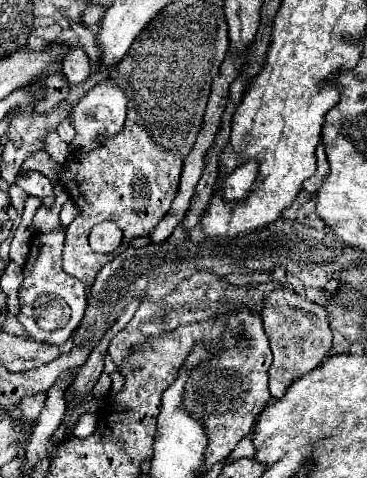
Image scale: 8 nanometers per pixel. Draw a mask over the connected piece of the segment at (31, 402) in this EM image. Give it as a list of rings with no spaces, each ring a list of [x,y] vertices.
[[[37,394],[37,396],[29,396],[29,400],[21,400],[19,408],[21,408],[21,414],[19,414],[19,420],[25,418],[25,420],[37,420],[41,408],[43,408],[43,402],[45,402],[45,394]]]

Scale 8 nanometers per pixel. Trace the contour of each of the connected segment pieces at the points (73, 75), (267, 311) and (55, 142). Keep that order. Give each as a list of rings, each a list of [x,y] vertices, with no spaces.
[[[71,48],[65,56],[63,56],[63,66],[61,66],[63,74],[67,76],[67,80],[71,84],[81,84],[89,78],[89,56],[85,54],[83,48]]]
[[[273,290],[263,302],[263,328],[273,350],[273,364],[269,368],[269,392],[273,398],[281,398],[291,382],[317,368],[329,356],[333,336],[325,310],[319,304],[307,302],[293,290]]]
[[[57,131],[47,133],[43,149],[58,163],[64,164],[68,153],[68,144],[58,135]]]

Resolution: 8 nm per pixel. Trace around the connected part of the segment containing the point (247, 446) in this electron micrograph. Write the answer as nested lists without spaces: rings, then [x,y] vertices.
[[[251,434],[243,438],[231,452],[231,460],[237,460],[242,457],[252,457],[255,453],[255,448],[251,442]]]

